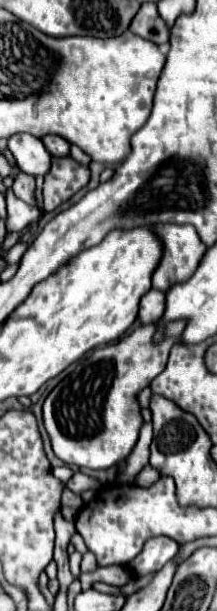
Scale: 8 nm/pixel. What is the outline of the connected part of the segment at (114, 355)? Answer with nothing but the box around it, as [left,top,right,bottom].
[42,320,184,470]

